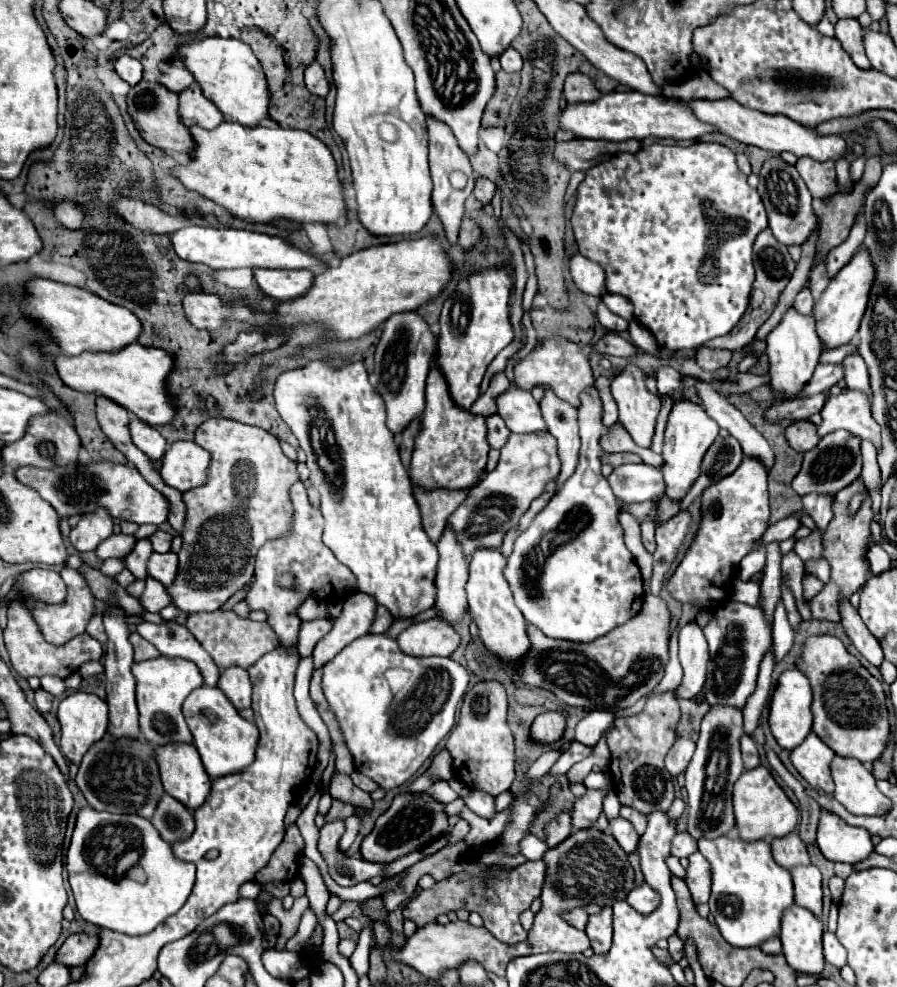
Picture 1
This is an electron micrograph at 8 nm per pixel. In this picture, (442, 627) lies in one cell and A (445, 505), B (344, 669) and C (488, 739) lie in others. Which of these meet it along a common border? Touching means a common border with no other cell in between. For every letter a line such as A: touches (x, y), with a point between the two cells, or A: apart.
A: apart
B: touches (416, 655)
C: apart

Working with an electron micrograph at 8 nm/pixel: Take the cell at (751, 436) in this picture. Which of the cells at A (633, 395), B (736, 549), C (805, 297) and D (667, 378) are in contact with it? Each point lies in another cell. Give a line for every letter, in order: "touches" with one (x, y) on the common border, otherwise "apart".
A: apart
B: touches (759, 461)
C: apart
D: touches (699, 396)

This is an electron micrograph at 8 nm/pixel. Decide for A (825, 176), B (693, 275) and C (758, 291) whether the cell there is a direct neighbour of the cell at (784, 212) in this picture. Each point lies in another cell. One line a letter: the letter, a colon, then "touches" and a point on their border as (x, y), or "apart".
A: touches (803, 181)
B: touches (764, 206)
C: touches (775, 237)

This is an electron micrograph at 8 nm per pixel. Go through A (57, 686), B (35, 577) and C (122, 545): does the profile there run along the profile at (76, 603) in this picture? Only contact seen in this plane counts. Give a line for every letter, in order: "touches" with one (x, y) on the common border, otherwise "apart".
A: apart
B: touches (55, 602)
C: apart

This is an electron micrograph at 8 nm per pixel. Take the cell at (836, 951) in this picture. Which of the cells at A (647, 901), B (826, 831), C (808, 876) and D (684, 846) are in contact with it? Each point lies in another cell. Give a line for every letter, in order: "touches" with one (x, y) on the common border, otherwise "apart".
A: apart
B: apart
C: apart
D: apart

